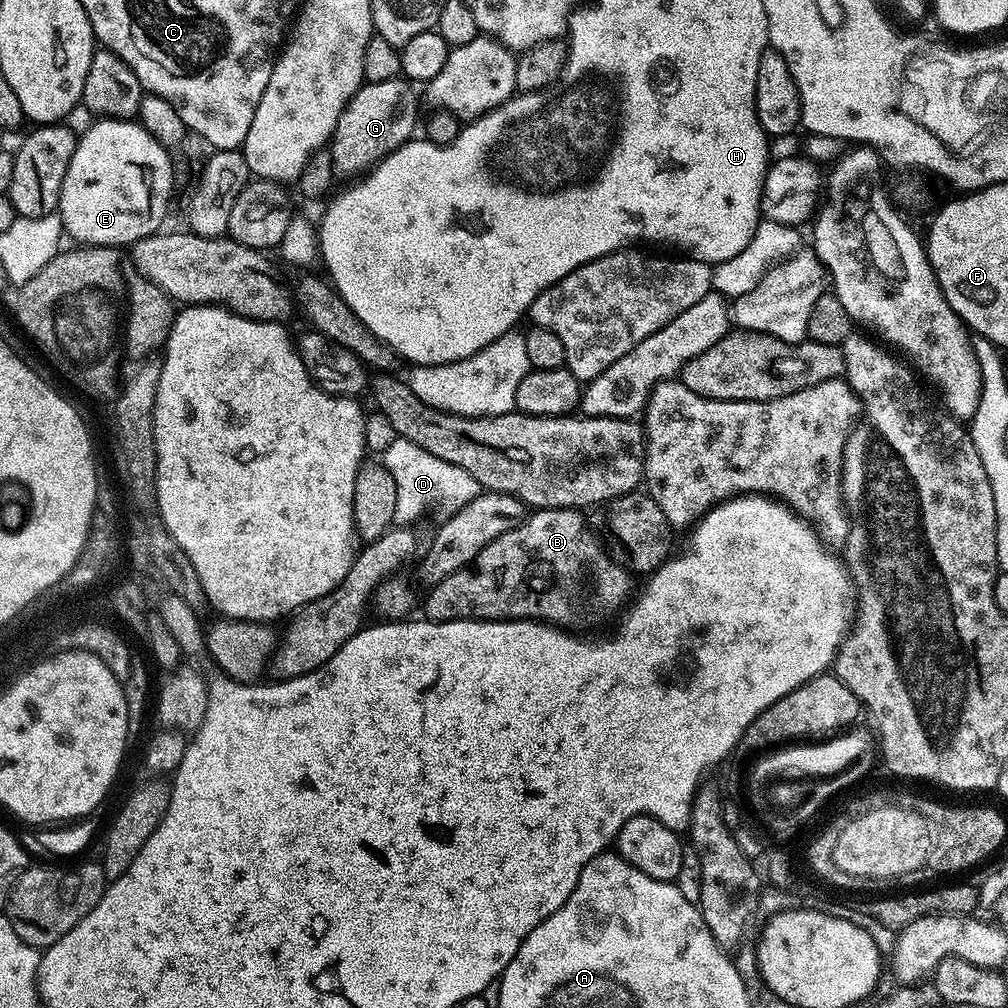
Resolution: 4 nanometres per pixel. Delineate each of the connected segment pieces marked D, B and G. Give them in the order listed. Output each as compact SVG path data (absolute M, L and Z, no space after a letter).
M397 439L390 450L382 453L382 462L386 470L390 470L394 478L394 486L398 486L398 506L394 506L394 521L400 526L415 525L415 520L423 518L427 512L433 512L439 518L454 515L466 502L474 502L482 489L477 480L462 466L454 466L454 462L442 462L442 458L434 458L434 454L422 450L422 446L414 446L414 442Z
M574 508L533 511L514 530L506 530L506 534L494 538L465 568L431 585L423 615L430 620L538 620L561 630L598 627L629 603L633 577L627 568L612 559L601 537L599 540L588 529L584 516L583 511Z
M397 78L390 82L374 82L373 84L365 82L352 95L350 102L345 106L338 118L338 126L332 131L330 141L332 164L341 177L352 176L355 172L360 172L359 174L367 173L394 150L398 150L413 139L415 132L412 131L415 128L417 131L418 128L418 120L416 124L416 96L418 100L418 92L415 92L411 87L415 88L404 78Z

